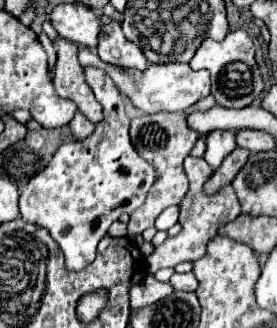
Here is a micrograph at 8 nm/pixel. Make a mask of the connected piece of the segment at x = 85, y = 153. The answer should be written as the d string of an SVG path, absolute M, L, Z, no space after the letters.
M86 68L84 74L96 94L96 100L102 104L102 120L96 122L94 132L86 140L60 144L54 156L50 158L50 162L44 166L44 170L32 176L20 194L22 220L36 226L44 226L52 234L52 238L60 244L66 258L66 268L70 270L82 270L96 258L96 246L102 240L102 236L108 232L110 224L116 222L120 214L124 212L130 214L144 202L156 176L154 166L146 164L146 160L142 160L142 156L138 156L138 152L134 152L134 146L130 144L130 136L128 136L130 118L126 114L124 96L120 96L114 82L102 70Z

